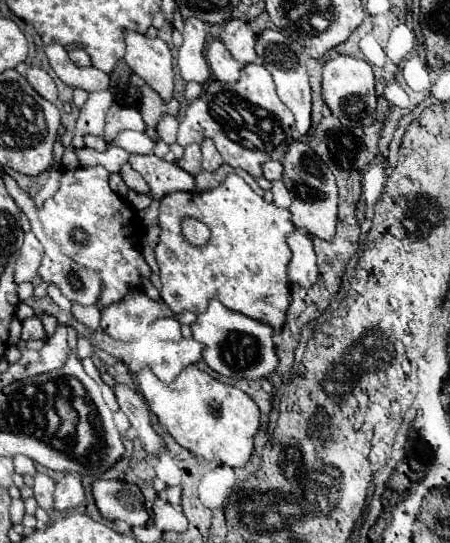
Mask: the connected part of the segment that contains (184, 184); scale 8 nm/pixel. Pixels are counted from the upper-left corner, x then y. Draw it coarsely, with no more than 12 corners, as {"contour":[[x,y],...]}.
{"contour":[[130,155],[146,179],[152,203],[174,191],[192,191],[194,175],[156,155]]}

